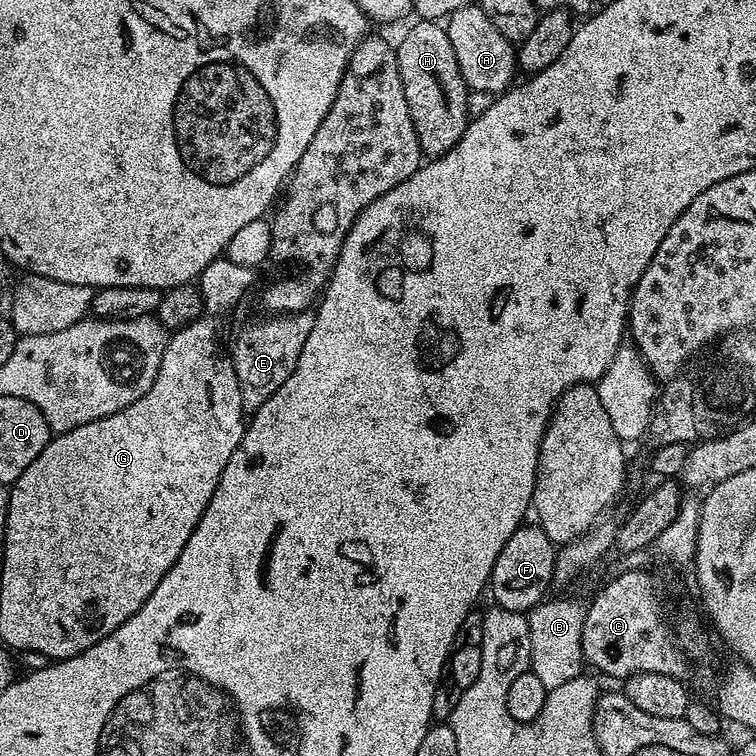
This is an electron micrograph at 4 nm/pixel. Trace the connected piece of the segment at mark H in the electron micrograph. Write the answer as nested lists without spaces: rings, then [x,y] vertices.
[[[434,20],[415,21],[416,25],[395,45],[398,74],[402,78],[402,94],[410,106],[410,122],[418,136],[418,146],[425,157],[444,156],[456,145],[466,130],[468,93],[470,91],[458,70],[454,46],[450,46],[447,27]]]

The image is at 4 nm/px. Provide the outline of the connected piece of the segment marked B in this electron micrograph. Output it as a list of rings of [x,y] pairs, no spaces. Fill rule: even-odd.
[[[591,595],[552,599],[540,601],[526,614],[530,626],[529,669],[541,679],[542,686],[546,686],[548,691],[583,675],[586,661],[582,650],[582,627],[589,613]]]

